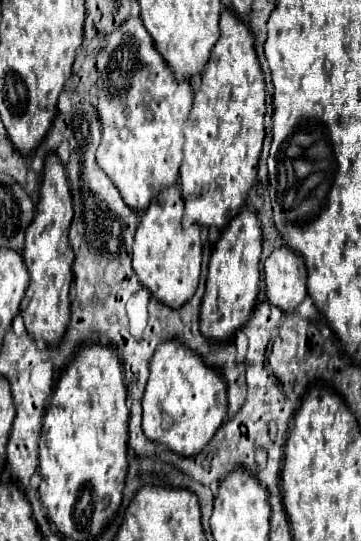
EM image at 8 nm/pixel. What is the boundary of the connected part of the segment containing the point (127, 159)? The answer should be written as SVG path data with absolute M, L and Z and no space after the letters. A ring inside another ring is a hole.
M137 16L127 18L115 32L105 36L105 46L97 54L97 74L99 96L95 108L103 126L97 164L117 186L127 206L145 210L163 188L179 178L183 124L193 102L193 88L187 80L177 80Z

